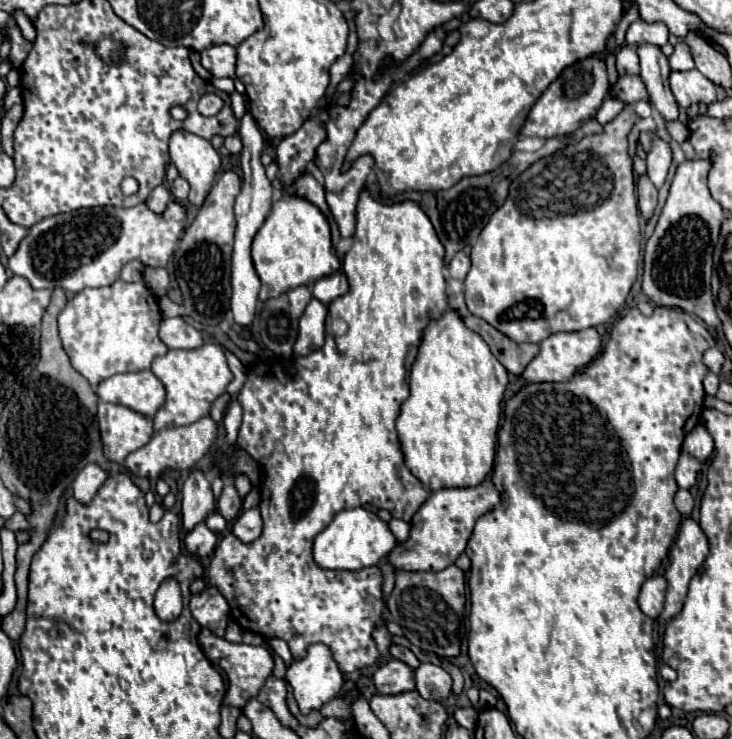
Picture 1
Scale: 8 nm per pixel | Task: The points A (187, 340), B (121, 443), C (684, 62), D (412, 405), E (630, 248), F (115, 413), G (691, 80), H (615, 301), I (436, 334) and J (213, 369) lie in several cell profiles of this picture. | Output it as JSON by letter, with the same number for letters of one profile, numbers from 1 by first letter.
{"A":1,"B":2,"C":3,"D":4,"E":5,"F":2,"G":6,"H":5,"I":4,"J":7}

